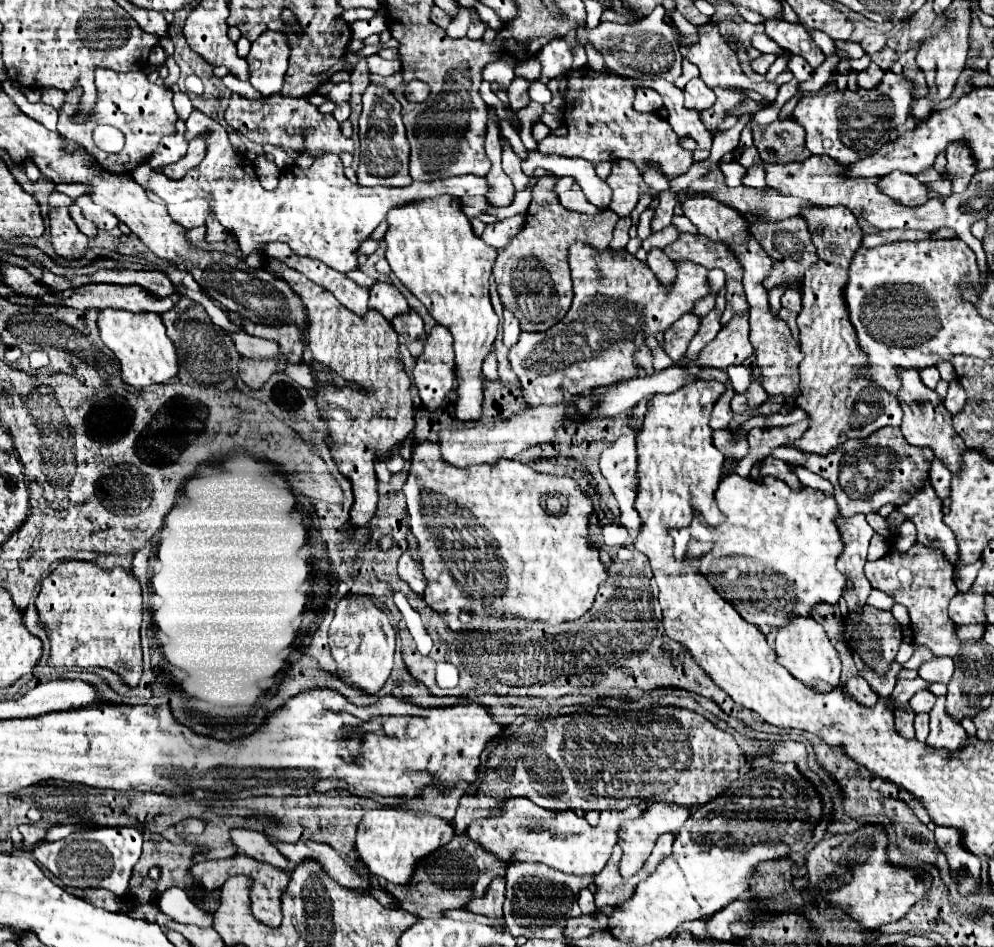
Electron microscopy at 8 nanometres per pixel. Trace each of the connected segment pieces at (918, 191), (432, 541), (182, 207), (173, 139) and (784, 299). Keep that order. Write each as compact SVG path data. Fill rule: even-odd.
M891 172L881 178L879 188L905 206L921 206L929 200L929 188L913 174Z
M407 440L409 448L411 448L411 458L409 458L409 476L407 482L403 484L403 492L407 496L407 510L409 510L409 526L411 526L411 534L417 538L417 552L419 552L419 564L421 564L421 572L427 580L427 588L425 588L425 600L427 606L437 610L437 612L445 612L447 624L451 630L463 630L463 622L459 620L461 614L461 606L469 600L475 602L475 606L479 606L477 612L481 612L483 616L487 614L485 608L487 606L495 606L491 612L493 614L503 614L503 616L519 616L519 618L541 618L541 620L549 620L549 622L563 622L563 620L575 620L579 616L583 616L597 594L599 584L607 578L607 568L599 562L599 552L589 546L589 518L593 514L593 502L591 496L585 494L579 484L569 478L569 476L555 476L555 474L543 474L533 470L531 466L519 462L519 460L499 460L497 464L479 464L479 466L469 466L465 470L459 470L455 466L449 466L449 462L445 462L441 458L441 446L437 446L437 442L413 442ZM549 498L561 498L567 502L567 506L561 508L561 512L553 514L545 508Z
M195 198L183 204L167 204L167 210L169 210L169 216L181 226L197 228L197 226L205 226L209 204L203 198Z
M180 119L176 123L176 132L171 136L165 136L161 140L161 144L157 146L157 150L151 154L149 164L151 166L167 166L173 164L177 160L181 160L185 156L189 148L189 140L185 136L185 122Z
M785 290L785 294L781 296L781 306L791 310L791 312L801 312L801 292L797 290Z

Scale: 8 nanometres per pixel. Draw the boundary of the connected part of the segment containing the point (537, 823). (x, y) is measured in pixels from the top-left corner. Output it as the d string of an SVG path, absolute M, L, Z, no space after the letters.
M509 798L509 802L501 804L501 814L497 814L497 818L479 818L469 826L467 836L503 862L543 862L573 876L599 874L617 844L617 826L621 826L623 818L641 818L645 806L647 804L641 802L625 808L625 812L603 810L599 824L591 826L585 816L579 816L573 810L553 814L553 810L545 810L527 798Z

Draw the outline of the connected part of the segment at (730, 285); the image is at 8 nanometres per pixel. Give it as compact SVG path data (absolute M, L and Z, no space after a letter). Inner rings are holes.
M679 234L679 238L665 248L665 254L673 262L695 262L707 268L721 268L725 272L727 288L727 306L723 310L721 324L727 324L733 316L745 314L749 304L743 298L741 286L741 266L737 258L729 254L729 248L721 242L711 242L703 234Z

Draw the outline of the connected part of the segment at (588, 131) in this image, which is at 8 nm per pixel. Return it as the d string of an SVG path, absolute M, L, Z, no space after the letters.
M589 68L571 70L567 74L567 88L563 98L563 120L569 132L562 137L549 135L538 142L540 152L571 158L577 156L593 164L601 160L629 158L639 170L643 170L643 160L653 160L669 178L685 174L693 164L693 152L679 146L677 134L673 134L673 128L663 116L657 112L637 112L633 108L635 88L629 80L599 74Z

